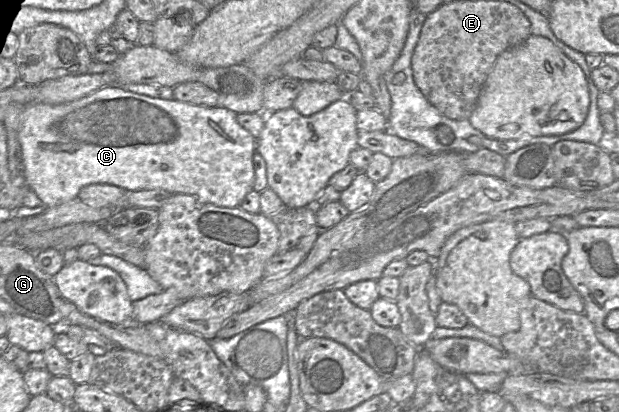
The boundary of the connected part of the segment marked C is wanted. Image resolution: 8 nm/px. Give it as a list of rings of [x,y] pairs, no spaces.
[[[117,84],[106,85],[99,90],[70,103],[49,105],[32,102],[23,107],[18,138],[22,151],[24,178],[27,186],[36,193],[42,205],[53,207],[78,198],[79,191],[91,184],[109,184],[125,191],[162,189],[170,194],[188,194],[198,197],[204,203],[233,208],[238,207],[245,196],[253,190],[255,174],[253,155],[256,152],[256,139],[237,121],[237,113],[224,107],[194,105],[175,99],[166,100],[140,95]]]

